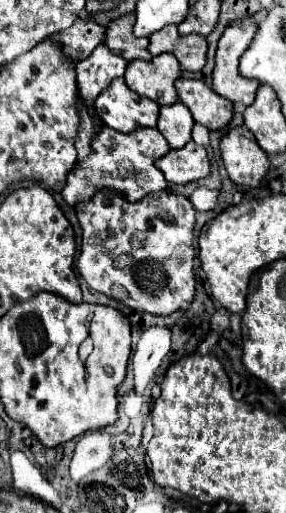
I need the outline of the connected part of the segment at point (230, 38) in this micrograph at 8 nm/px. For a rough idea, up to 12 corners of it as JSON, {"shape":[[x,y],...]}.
{"shape":[[254,19],[230,23],[216,51],[212,89],[232,103],[254,103],[258,81],[238,59],[254,37]]}

